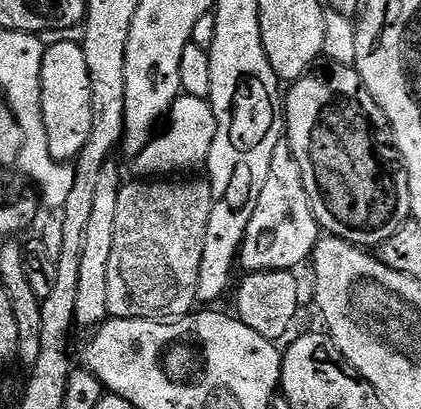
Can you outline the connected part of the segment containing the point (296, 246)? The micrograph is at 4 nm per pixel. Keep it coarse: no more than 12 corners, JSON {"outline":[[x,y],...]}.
{"outline":[[290,144],[273,150],[240,252],[246,273],[294,271],[320,228]]}

